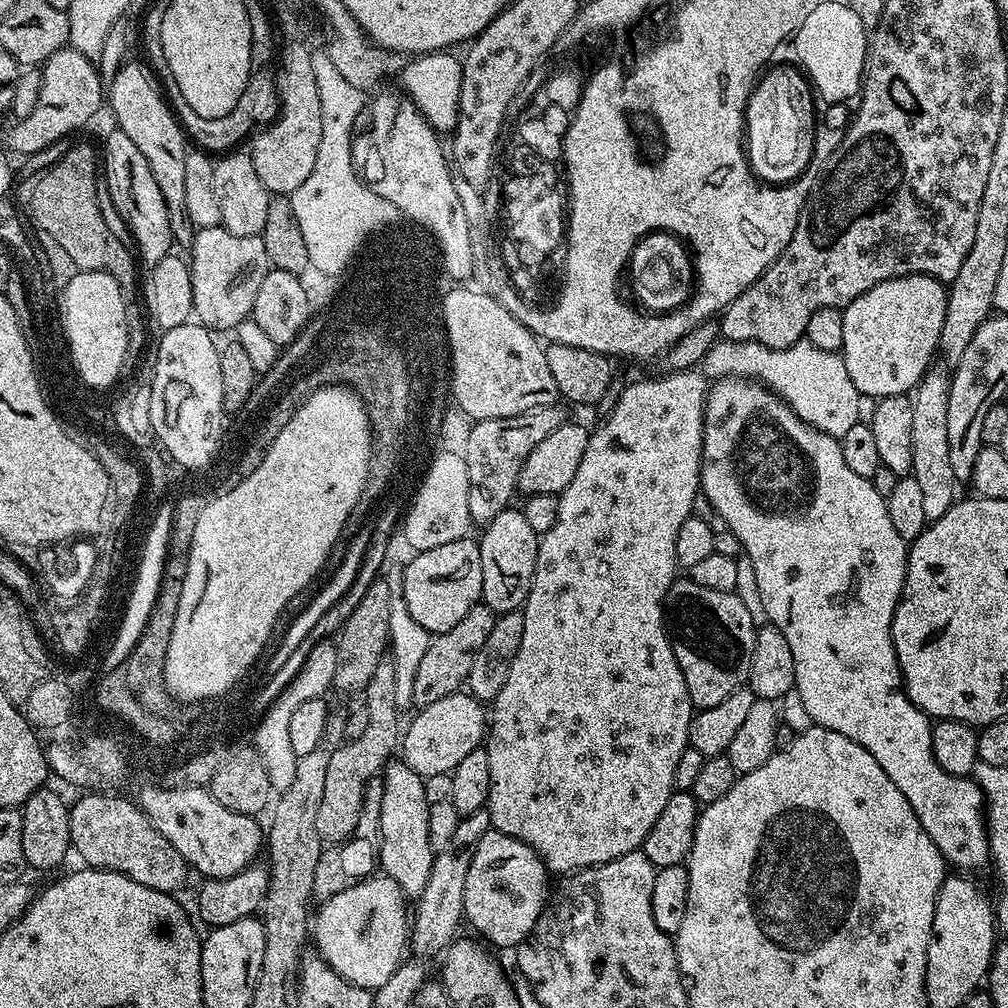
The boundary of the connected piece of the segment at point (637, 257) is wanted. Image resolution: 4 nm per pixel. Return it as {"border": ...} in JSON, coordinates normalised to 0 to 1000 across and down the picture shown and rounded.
{"border":[[[663,230],[640,231],[624,255],[623,273],[630,294],[642,309],[657,311],[675,305],[688,286],[688,260],[679,240]]]}

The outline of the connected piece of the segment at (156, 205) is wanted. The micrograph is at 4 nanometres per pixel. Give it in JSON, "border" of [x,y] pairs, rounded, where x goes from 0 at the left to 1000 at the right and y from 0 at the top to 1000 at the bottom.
{"border":[[[111,129],[103,139],[101,179],[105,184],[106,197],[107,194],[111,197],[116,212],[123,217],[123,222],[131,233],[130,241],[134,249],[148,261],[168,254],[172,249],[173,239],[169,228],[169,212],[165,208],[165,196],[161,196],[161,188],[157,188],[157,181],[149,171],[149,161],[141,157],[141,149],[137,149],[137,145],[133,145],[133,141],[129,141],[129,137],[125,137],[125,133],[117,129]]]}

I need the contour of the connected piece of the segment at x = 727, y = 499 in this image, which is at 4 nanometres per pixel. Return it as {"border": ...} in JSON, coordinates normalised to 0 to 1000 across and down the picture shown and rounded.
{"border":[[[720,373],[711,376],[702,386],[698,394],[698,455],[694,458],[694,488],[702,495],[702,500],[718,515],[717,523],[728,529],[736,542],[737,551],[742,552],[748,560],[748,568],[752,575],[752,586],[756,591],[757,604],[762,610],[762,618],[767,619],[776,629],[780,629],[780,637],[784,637],[784,649],[788,649],[790,658],[789,685],[795,689],[796,697],[806,713],[807,719],[822,722],[831,728],[839,728],[851,740],[863,744],[867,748],[867,756],[879,764],[883,776],[899,788],[899,796],[907,800],[907,808],[911,808],[911,815],[923,827],[927,839],[931,839],[938,854],[948,863],[964,863],[979,858],[982,853],[980,843],[980,818],[978,816],[978,799],[976,785],[968,779],[967,773],[959,770],[947,770],[935,764],[927,752],[925,743],[926,715],[913,701],[902,692],[901,688],[894,685],[895,672],[893,658],[885,636],[885,614],[889,599],[897,584],[897,574],[901,564],[902,541],[887,526],[887,518],[883,518],[883,506],[878,492],[867,486],[864,476],[851,474],[843,462],[839,462],[839,454],[835,452],[835,442],[830,434],[804,423],[779,397],[775,397],[769,389],[753,377],[741,373]]]}

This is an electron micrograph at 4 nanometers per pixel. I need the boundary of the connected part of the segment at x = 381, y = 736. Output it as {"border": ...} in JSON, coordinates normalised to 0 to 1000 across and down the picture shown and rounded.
{"border":[[[387,653],[375,657],[371,673],[361,683],[359,696],[363,700],[365,718],[359,732],[342,733],[323,763],[323,780],[319,796],[315,800],[315,827],[322,838],[344,834],[358,820],[357,809],[361,799],[361,785],[367,775],[380,767],[382,758],[390,753],[392,744],[399,734],[399,699],[395,696],[395,677],[391,673],[391,657]]]}

